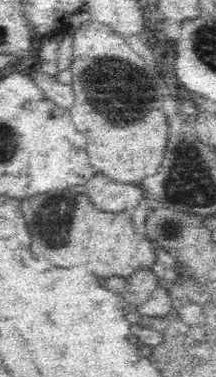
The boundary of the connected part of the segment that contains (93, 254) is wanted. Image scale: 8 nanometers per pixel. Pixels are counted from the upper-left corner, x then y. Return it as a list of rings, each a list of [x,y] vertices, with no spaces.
[[[77,194],[76,205],[67,245],[63,245],[59,249],[51,249],[51,253],[45,259],[37,259],[29,249],[29,255],[37,263],[45,263],[45,265],[61,267],[61,269],[69,269],[69,271],[73,271],[73,265],[89,263],[91,271],[99,277],[117,275],[128,278],[139,272],[151,273],[158,257],[156,248],[146,237],[146,234],[135,233],[131,221],[123,215],[105,213],[105,211],[95,209],[87,194]]]

